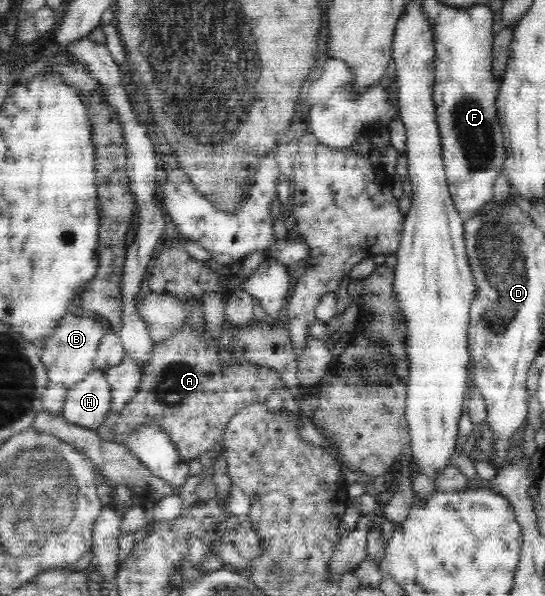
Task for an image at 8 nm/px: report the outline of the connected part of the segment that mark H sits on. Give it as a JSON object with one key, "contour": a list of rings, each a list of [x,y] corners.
{"contour":[[[94,368],[84,378],[69,388],[64,403],[63,417],[69,423],[96,429],[112,411],[112,387],[105,371]]]}

